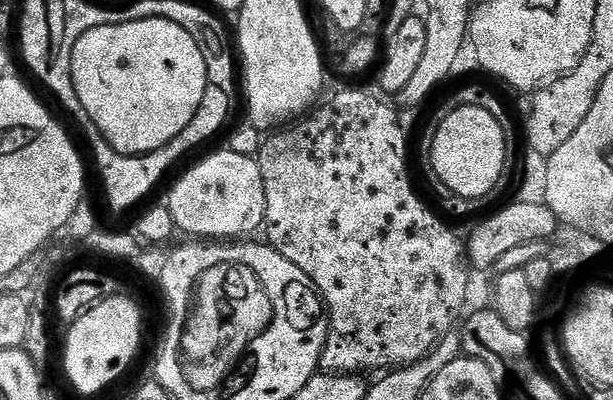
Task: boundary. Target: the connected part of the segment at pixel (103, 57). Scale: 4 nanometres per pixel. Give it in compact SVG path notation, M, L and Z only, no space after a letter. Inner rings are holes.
M163 18L97 26L84 32L72 48L72 84L76 84L82 111L96 124L107 144L116 152L131 156L156 152L168 140L180 136L192 116L196 116L208 85L204 56L200 56L196 40L180 24Z

